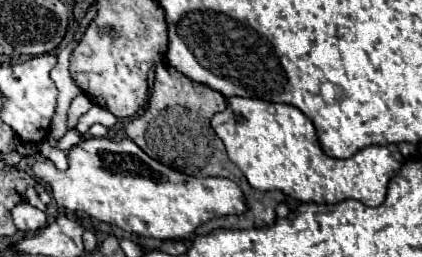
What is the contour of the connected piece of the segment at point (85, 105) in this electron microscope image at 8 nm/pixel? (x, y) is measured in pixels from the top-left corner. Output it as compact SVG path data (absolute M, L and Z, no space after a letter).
M77 95L77 97L71 101L71 107L69 107L67 127L69 127L69 129L75 129L77 123L79 123L79 117L85 115L89 109L91 109L91 101L89 101L85 95Z

